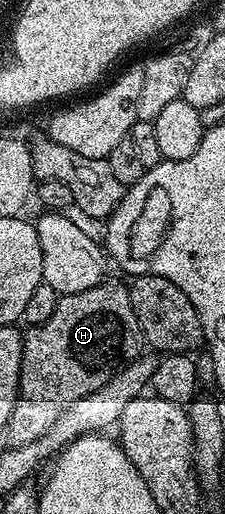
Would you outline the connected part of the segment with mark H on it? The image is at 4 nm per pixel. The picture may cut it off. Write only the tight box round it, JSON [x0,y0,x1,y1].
[20,282,142,406]

